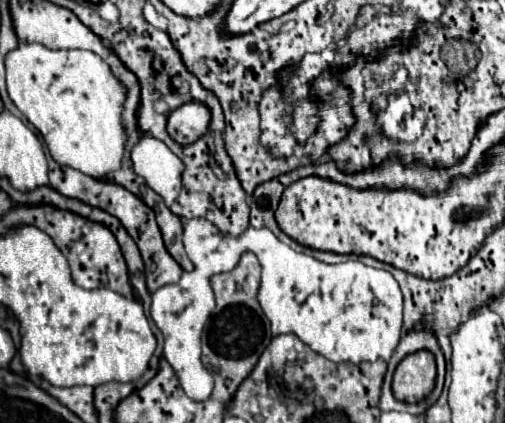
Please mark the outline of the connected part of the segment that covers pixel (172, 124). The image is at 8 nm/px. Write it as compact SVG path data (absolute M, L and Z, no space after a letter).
M186 102L168 116L168 134L178 144L192 144L208 132L210 108L202 102Z

